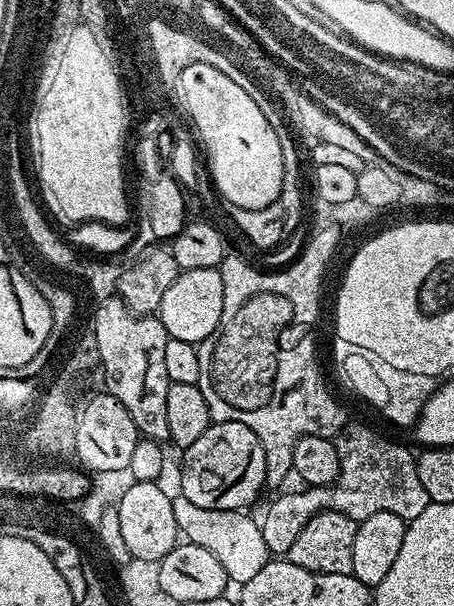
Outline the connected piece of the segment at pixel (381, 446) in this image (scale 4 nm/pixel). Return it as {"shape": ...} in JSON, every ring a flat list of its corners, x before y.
{"shape":[[355,422,347,423,334,437,334,442,339,459,339,473,334,482,320,488,307,486,302,489,304,492,287,492,277,497,268,506,267,513,261,516,268,553,287,553,289,546,297,542,297,534,301,534,319,512,340,512,360,522,370,515,392,511,409,522,431,503,429,494,425,494,425,486,421,486,421,478,417,478,416,453,411,453,405,445,386,440,369,425]]}

